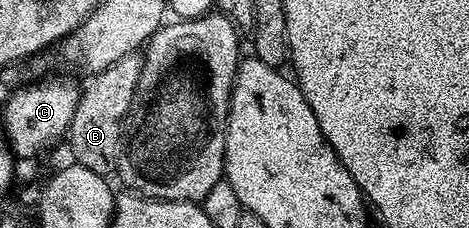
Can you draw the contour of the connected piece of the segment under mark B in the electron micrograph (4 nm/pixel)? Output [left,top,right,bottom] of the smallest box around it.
[68,52,143,177]

